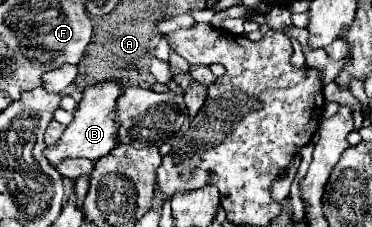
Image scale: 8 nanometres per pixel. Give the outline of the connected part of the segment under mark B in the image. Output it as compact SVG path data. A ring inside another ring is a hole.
M107 81L107 83L99 83L99 85L85 89L83 101L79 103L79 109L73 113L73 123L67 125L67 129L63 131L57 145L45 149L45 157L49 159L49 163L53 163L57 167L57 163L61 163L65 159L77 159L77 157L97 161L97 159L105 157L111 149L115 149L117 123L113 119L113 111L115 111L115 101L119 95L121 95L121 83L117 83L117 81Z

